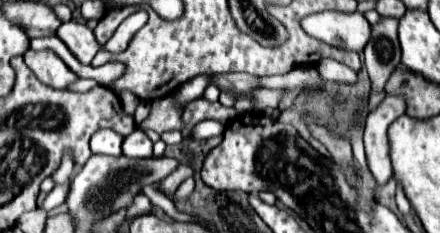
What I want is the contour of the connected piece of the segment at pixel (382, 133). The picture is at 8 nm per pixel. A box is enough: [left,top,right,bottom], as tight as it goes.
[364,94,406,184]

